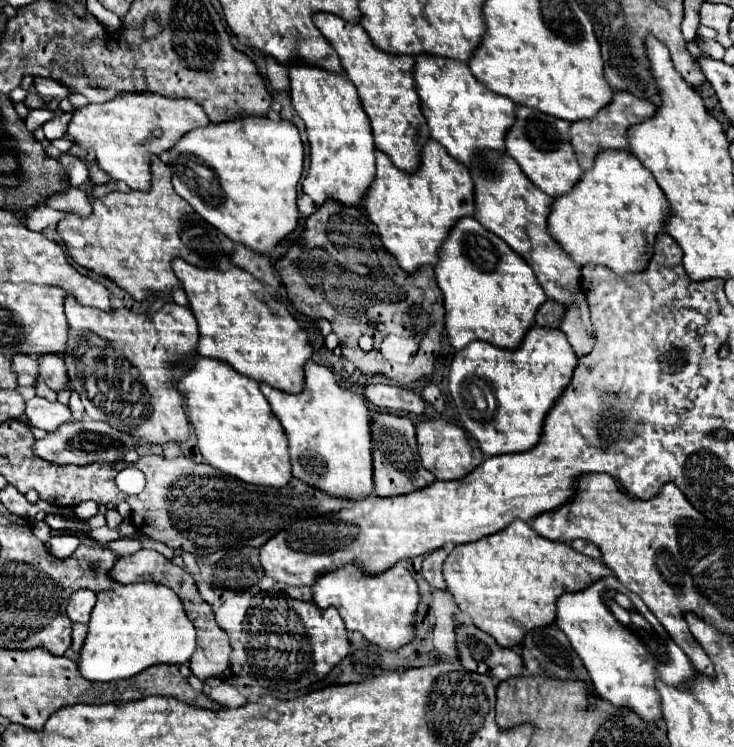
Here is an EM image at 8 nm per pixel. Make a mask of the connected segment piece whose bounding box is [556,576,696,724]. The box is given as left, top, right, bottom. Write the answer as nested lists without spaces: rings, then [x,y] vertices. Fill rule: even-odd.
[[[614,576],[594,582],[590,588],[558,598],[556,626],[568,636],[582,658],[596,694],[622,710],[636,712],[640,720],[658,724],[662,720],[656,680],[680,688],[696,676],[688,656],[668,636],[656,616],[642,600],[626,590]]]

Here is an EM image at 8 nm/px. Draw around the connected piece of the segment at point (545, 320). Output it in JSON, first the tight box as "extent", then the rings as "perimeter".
{"extent":[536,300,564,328],"perimeter":[[[548,300],[536,314],[536,324],[542,328],[560,328],[562,324],[562,314],[564,314],[564,306]]]}

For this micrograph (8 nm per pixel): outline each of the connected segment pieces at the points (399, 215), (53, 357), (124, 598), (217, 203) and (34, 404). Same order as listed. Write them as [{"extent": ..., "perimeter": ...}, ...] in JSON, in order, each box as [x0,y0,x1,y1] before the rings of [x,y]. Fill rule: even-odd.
[{"extent":[364,140,474,274],"perimeter":[[[436,140],[422,150],[422,164],[416,172],[394,168],[390,158],[376,150],[376,178],[364,198],[364,208],[376,224],[384,248],[398,260],[398,266],[414,274],[422,266],[436,266],[438,252],[454,228],[466,216],[474,216],[474,182],[470,170],[454,160]]]},{"extent":[38,354,70,392],"perimeter":[[[44,354],[44,356],[38,356],[38,364],[40,364],[40,378],[54,392],[70,388],[70,380],[68,380],[68,372],[66,372],[62,356],[58,356],[58,354]]]},{"extent":[78,582,196,680],"perimeter":[[[156,582],[114,586],[96,594],[96,606],[88,622],[88,636],[80,650],[78,670],[86,680],[132,678],[154,664],[182,666],[196,650],[196,630],[178,596]]]},{"extent":[160,118,304,256],"perimeter":[[[240,118],[234,122],[208,124],[188,132],[170,152],[160,156],[172,168],[174,190],[194,208],[194,212],[210,226],[218,228],[232,242],[252,248],[252,252],[268,256],[272,248],[284,242],[296,228],[300,212],[296,208],[296,186],[304,170],[304,148],[298,128],[286,120]]]},{"extent":[24,396,72,432],"perimeter":[[[38,396],[32,400],[26,400],[24,416],[30,426],[42,428],[46,432],[52,432],[60,424],[72,420],[72,412],[68,406],[60,402],[48,402],[46,398],[38,398]]]}]

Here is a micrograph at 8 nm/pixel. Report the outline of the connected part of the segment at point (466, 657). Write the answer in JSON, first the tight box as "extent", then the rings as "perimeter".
{"extent":[456,626,522,682],"perimeter":[[[458,626],[456,644],[460,664],[470,672],[492,676],[498,682],[522,676],[522,656],[510,648],[498,646],[494,638],[474,626]]]}

